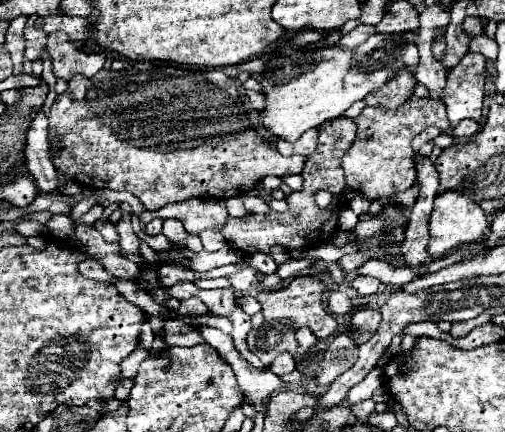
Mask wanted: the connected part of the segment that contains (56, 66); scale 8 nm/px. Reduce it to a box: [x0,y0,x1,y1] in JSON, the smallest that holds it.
[48,34,106,80]

